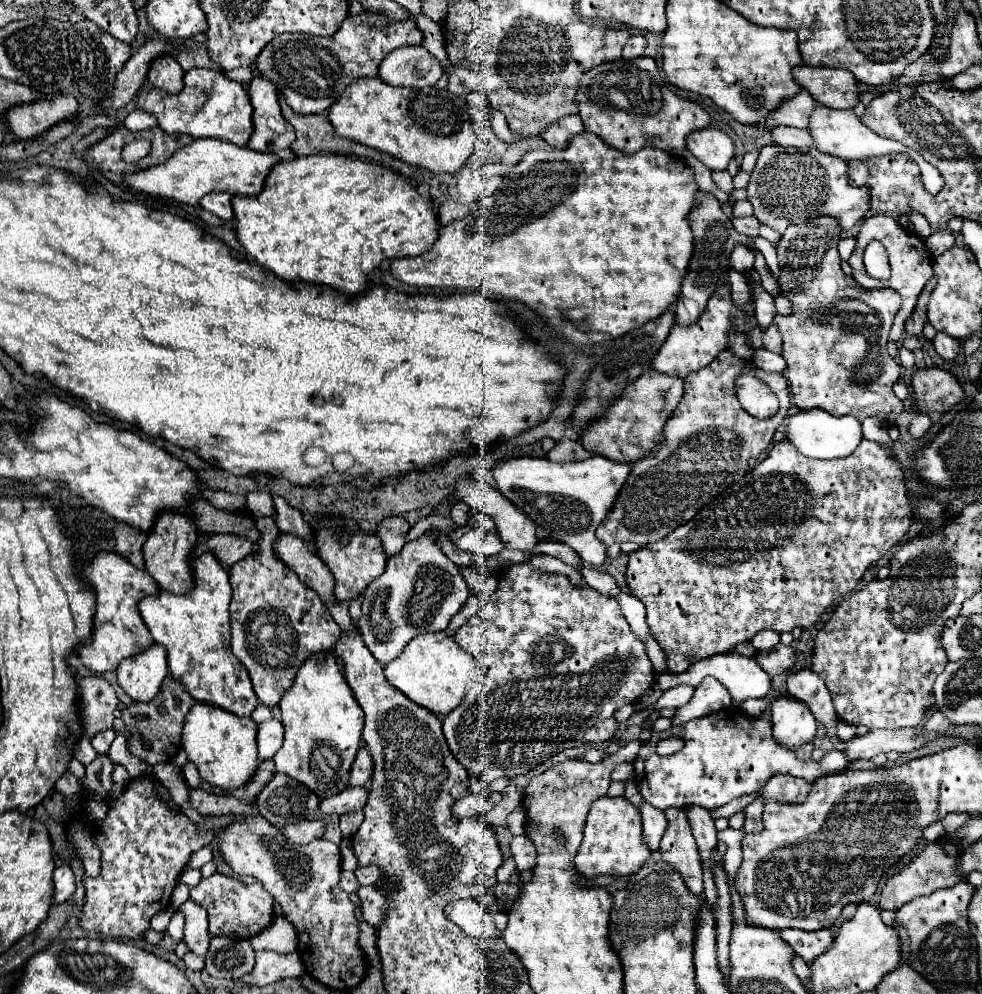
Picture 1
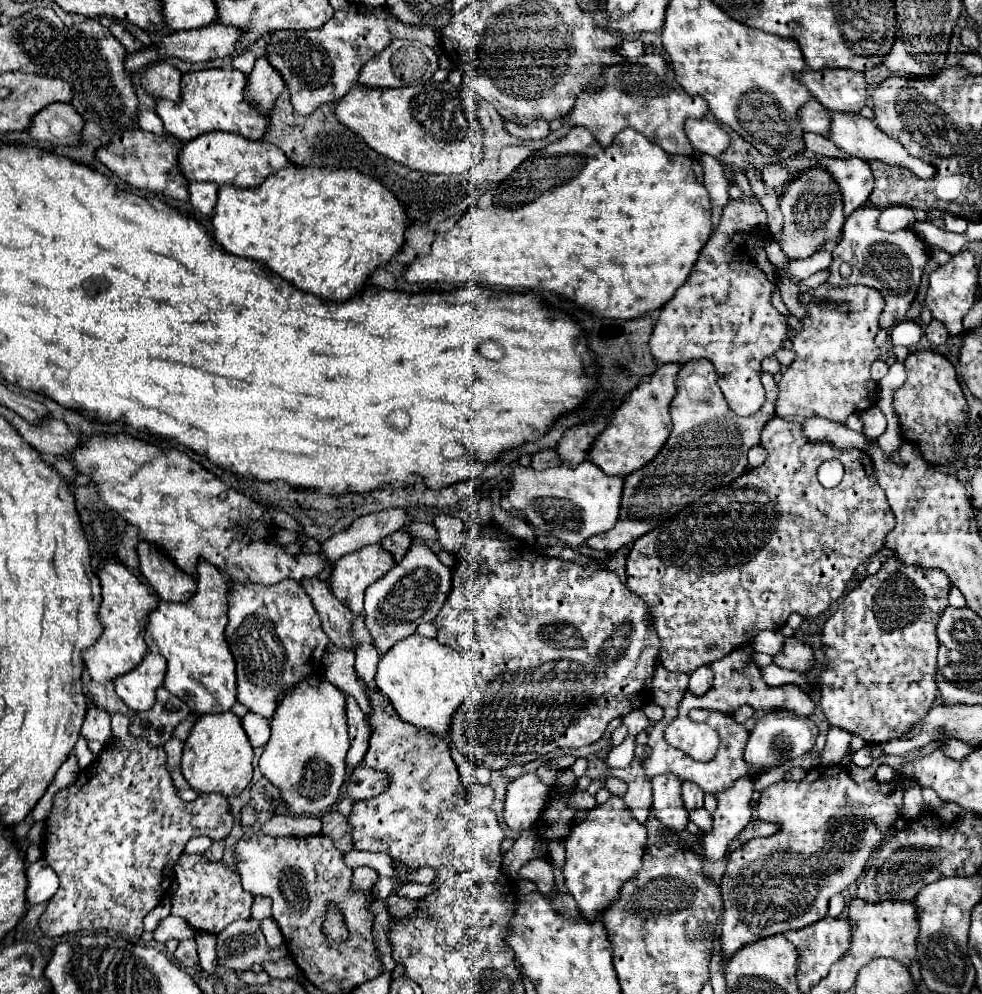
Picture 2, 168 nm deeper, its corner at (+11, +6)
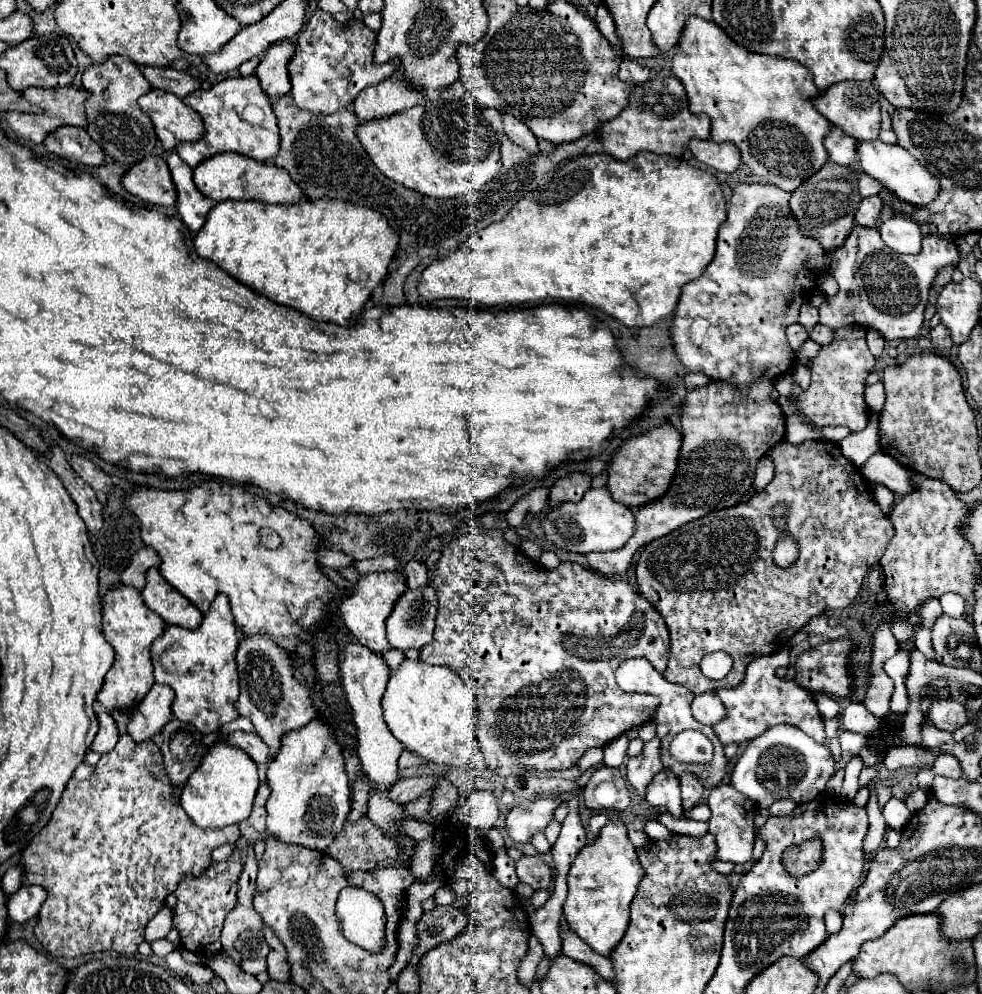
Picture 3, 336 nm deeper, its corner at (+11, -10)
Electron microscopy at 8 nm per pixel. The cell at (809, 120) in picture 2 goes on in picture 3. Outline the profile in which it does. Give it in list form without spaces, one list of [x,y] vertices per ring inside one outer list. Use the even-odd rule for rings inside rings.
[[[831,128],[827,140],[825,140],[825,148],[829,152],[829,160],[835,160],[839,164],[847,164],[847,166],[855,166],[857,164],[857,146],[859,140],[851,138],[849,134],[845,134],[839,128]]]

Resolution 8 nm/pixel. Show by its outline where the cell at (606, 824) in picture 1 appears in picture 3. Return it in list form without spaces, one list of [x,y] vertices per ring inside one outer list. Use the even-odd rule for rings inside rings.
[[[619,820],[609,822],[593,844],[581,848],[567,872],[569,896],[563,906],[567,926],[585,940],[591,950],[609,956],[629,926],[629,904],[637,894],[641,878],[643,868],[637,860],[635,846],[627,838],[625,824]]]

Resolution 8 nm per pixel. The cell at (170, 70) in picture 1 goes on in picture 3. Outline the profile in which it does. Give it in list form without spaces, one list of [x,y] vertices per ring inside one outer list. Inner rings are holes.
[[[153,88],[139,98],[139,106],[153,120],[163,150],[171,152],[179,142],[199,142],[205,134],[201,116],[169,92]]]

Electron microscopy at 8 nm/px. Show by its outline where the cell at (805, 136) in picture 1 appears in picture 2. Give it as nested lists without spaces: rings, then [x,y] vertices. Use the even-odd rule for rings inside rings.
[[[807,132],[803,134],[803,142],[805,142],[805,152],[807,156],[829,156],[829,158],[847,158],[843,152],[839,152],[839,148],[835,148],[835,144],[829,144],[829,140],[821,134],[813,134]]]

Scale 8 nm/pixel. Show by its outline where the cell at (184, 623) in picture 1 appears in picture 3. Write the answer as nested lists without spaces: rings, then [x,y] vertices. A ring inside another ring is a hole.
[[[225,594],[215,596],[215,600],[211,602],[211,610],[205,614],[203,624],[197,630],[185,630],[181,626],[167,626],[161,640],[155,640],[155,644],[151,646],[155,682],[167,684],[173,688],[175,692],[173,716],[177,720],[193,724],[201,734],[211,734],[211,732],[219,732],[223,724],[239,718],[239,712],[235,710],[235,702],[239,698],[239,676],[237,676],[237,660],[235,660],[237,646],[239,646],[237,626],[233,622],[233,614],[231,614],[229,600]]]

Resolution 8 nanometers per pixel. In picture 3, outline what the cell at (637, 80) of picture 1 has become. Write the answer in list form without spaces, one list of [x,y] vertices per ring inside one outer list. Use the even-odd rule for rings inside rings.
[[[653,78],[645,82],[643,86],[635,86],[629,106],[609,124],[601,126],[601,142],[607,154],[611,154],[617,160],[629,160],[631,156],[639,152],[651,152],[651,154],[669,154],[675,158],[681,158],[689,140],[709,138],[709,120],[701,114],[689,112],[689,100],[687,92],[679,78]]]

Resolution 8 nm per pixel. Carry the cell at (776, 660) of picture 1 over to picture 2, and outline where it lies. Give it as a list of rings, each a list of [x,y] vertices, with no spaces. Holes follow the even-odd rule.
[[[785,638],[785,646],[779,654],[773,656],[773,662],[779,668],[787,668],[787,670],[799,670],[805,672],[813,666],[813,652],[807,644],[799,642],[797,638]]]

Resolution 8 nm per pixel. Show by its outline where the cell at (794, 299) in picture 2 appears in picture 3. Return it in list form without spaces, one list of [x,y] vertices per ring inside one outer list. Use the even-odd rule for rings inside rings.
[[[817,324],[811,332],[809,332],[809,338],[815,340],[819,346],[827,346],[833,342],[833,336],[835,336],[835,330],[823,326],[823,324]]]

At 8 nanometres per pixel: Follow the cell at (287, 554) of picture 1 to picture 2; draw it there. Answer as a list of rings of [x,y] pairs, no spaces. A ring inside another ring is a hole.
[[[303,578],[301,586],[309,594],[317,614],[321,616],[321,628],[329,640],[341,648],[355,648],[355,640],[349,636],[351,628],[351,610],[333,596],[329,586],[321,578]]]

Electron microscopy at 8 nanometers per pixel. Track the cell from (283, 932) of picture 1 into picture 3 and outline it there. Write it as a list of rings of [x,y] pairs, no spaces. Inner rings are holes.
[[[241,960],[241,970],[245,972],[245,974],[259,974],[259,972],[263,972],[267,966],[265,966],[265,960]]]

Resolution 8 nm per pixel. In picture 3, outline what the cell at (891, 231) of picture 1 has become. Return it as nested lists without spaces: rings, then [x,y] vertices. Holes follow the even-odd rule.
[[[855,226],[845,244],[835,250],[835,268],[831,270],[831,276],[839,284],[839,294],[825,298],[819,308],[819,322],[829,328],[873,328],[881,332],[887,342],[913,338],[923,326],[923,312],[935,274],[945,264],[957,262],[959,250],[949,238],[925,236],[921,252],[915,256],[905,256],[885,246],[877,228]]]

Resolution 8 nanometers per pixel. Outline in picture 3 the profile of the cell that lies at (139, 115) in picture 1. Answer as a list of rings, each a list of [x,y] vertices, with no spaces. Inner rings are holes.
[[[171,152],[167,156],[167,166],[177,190],[177,212],[187,224],[187,228],[197,232],[205,224],[209,210],[215,206],[215,200],[199,192],[193,182],[193,170],[177,156],[177,152]]]

